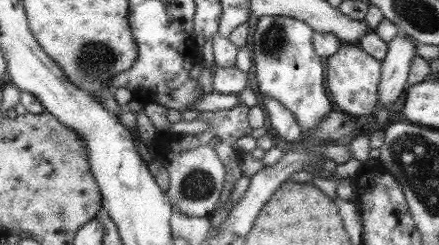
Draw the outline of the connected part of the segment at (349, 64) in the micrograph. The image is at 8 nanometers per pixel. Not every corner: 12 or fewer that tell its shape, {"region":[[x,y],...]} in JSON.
{"region":[[357,44],[326,61],[335,108],[352,118],[376,112],[379,61]]}

